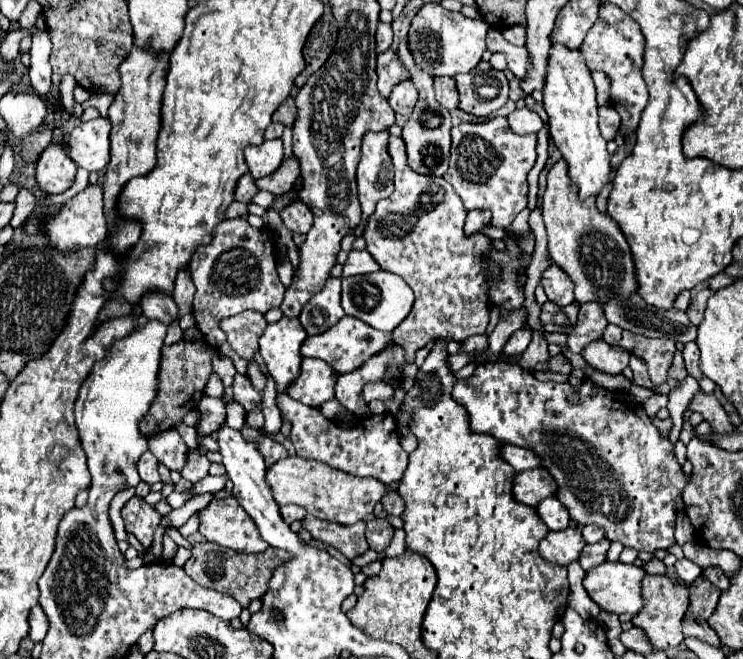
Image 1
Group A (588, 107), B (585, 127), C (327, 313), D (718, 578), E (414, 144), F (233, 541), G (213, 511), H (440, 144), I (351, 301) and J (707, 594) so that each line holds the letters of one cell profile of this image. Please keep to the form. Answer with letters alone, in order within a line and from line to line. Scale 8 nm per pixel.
A B
C
D
E H
F G
I
J

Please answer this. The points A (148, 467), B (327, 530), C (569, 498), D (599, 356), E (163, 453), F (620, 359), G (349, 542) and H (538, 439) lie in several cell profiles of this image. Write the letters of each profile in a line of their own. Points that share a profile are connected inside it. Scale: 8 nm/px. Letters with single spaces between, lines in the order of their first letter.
A
B G
C H
D F
E

